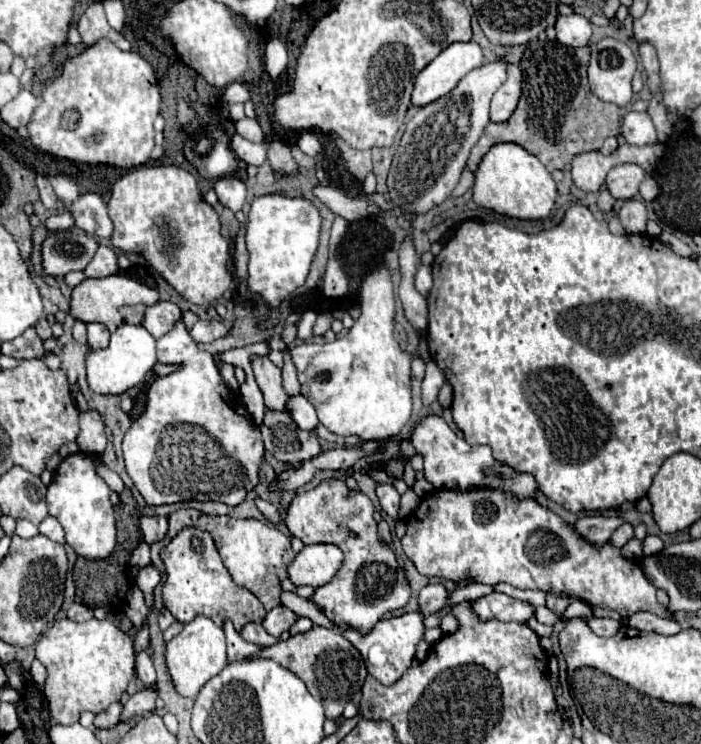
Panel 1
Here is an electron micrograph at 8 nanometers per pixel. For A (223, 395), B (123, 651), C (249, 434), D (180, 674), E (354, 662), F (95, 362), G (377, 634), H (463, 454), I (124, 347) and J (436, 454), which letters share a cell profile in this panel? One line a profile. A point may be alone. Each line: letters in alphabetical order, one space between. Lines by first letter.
A C
B
D
E
F I
G
H J

